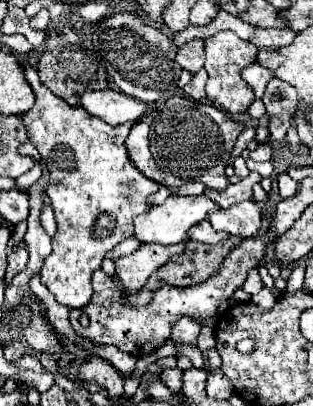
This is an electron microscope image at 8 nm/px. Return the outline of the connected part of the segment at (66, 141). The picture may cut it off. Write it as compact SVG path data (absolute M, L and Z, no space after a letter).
M25 68L25 78L33 86L35 106L23 114L31 144L39 150L45 166L51 172L47 196L55 210L57 234L53 252L41 268L41 284L55 296L59 304L83 308L91 300L91 274L101 268L107 252L121 240L133 236L133 218L151 208L149 198L159 190L159 184L141 174L129 160L125 140L133 122L109 126L91 116L81 106L69 106L55 100L51 112L51 90L39 82L35 68Z

